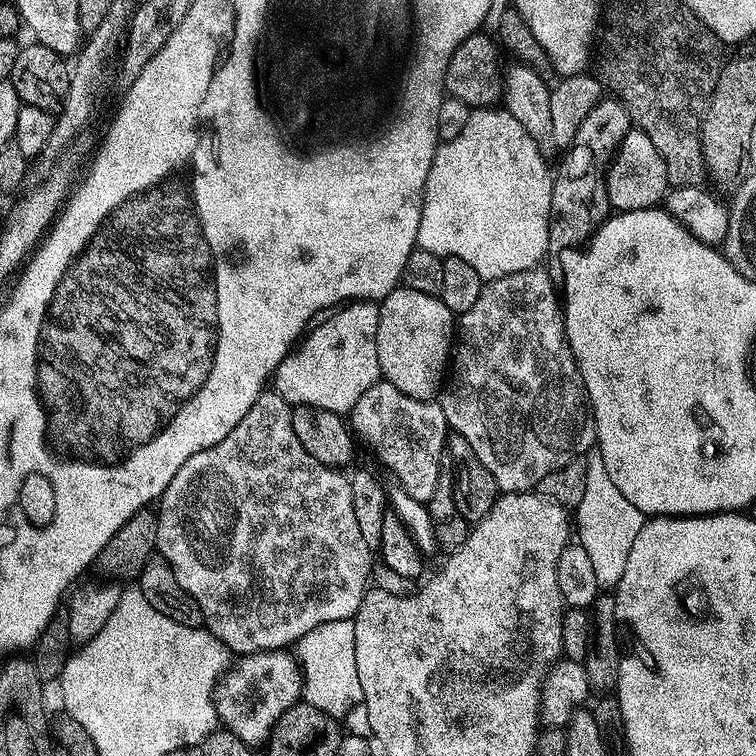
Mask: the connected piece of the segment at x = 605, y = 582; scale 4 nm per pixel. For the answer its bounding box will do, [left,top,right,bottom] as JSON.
[574,450,646,590]

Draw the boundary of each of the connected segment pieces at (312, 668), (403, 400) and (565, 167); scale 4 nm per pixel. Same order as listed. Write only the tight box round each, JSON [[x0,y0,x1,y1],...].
[[298,619,371,737],[350,378,450,502],[548,98,633,245]]

